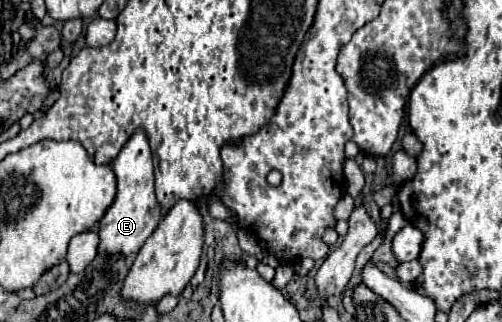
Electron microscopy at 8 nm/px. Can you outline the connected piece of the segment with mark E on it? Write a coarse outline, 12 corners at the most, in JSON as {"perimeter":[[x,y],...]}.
{"perimeter":[[136,129],[112,169],[118,193],[98,253],[138,253],[164,211],[148,137]]}

